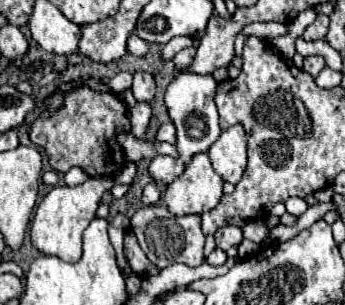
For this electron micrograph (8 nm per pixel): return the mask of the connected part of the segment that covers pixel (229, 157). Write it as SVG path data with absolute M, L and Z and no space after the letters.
M240 124L230 126L210 146L208 156L214 170L226 180L236 184L246 168L246 130Z

